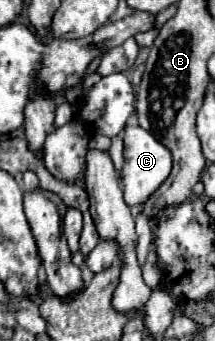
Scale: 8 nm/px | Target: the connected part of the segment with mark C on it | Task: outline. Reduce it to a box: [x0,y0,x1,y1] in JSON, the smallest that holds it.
[119,126,171,208]

